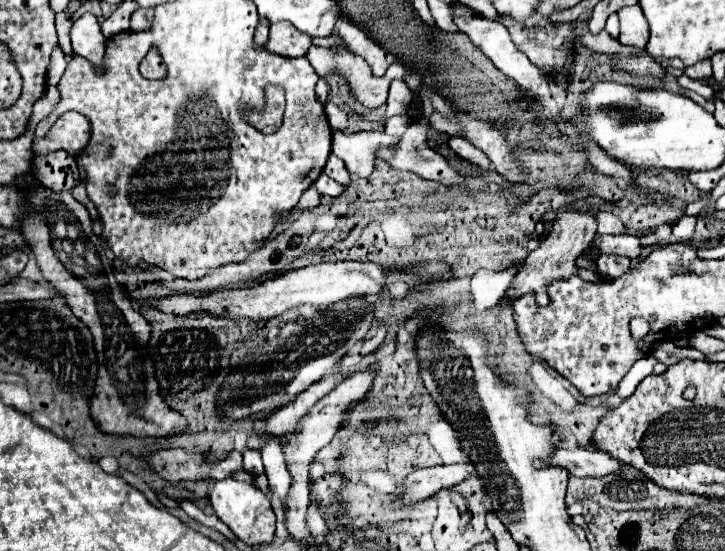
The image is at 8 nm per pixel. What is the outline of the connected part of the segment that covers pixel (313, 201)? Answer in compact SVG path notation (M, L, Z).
M311 186L311 188L307 188L307 192L301 196L299 210L313 210L315 206L319 206L319 192Z

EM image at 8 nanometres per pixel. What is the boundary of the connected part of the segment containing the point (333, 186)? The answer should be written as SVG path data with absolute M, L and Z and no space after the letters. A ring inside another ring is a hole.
M321 174L321 176L315 180L315 188L321 192L321 195L328 195L334 198L336 197L336 193L343 193L346 186L337 183L335 180L331 180L331 178L325 176L325 174Z

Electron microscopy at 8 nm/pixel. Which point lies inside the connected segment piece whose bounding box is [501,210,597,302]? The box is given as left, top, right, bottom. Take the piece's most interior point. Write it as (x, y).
(556, 259)

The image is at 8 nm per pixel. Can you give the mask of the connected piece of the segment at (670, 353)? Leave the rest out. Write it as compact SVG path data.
M659 342L659 344L655 344L655 348L653 348L651 354L659 362L663 362L667 366L681 362L683 358L693 358L693 360L703 360L705 358L699 350L695 350L695 348L679 348L673 342Z

